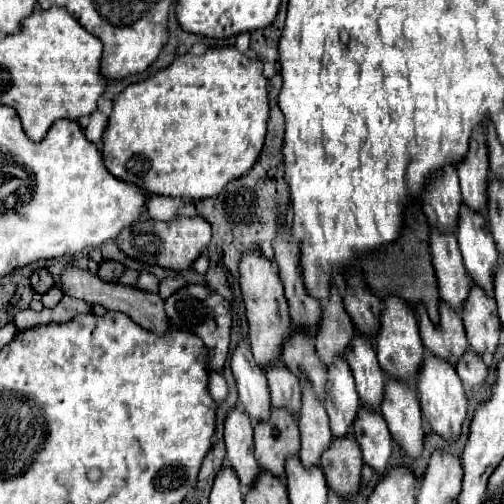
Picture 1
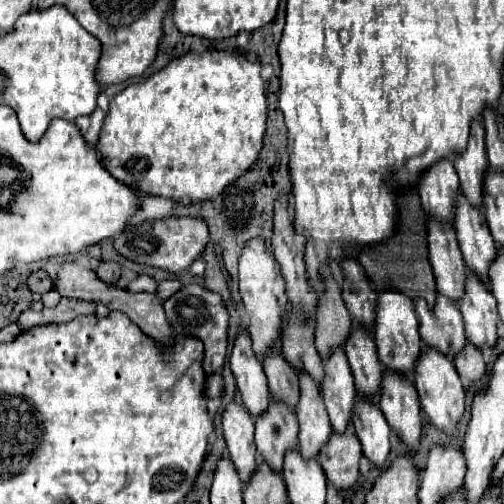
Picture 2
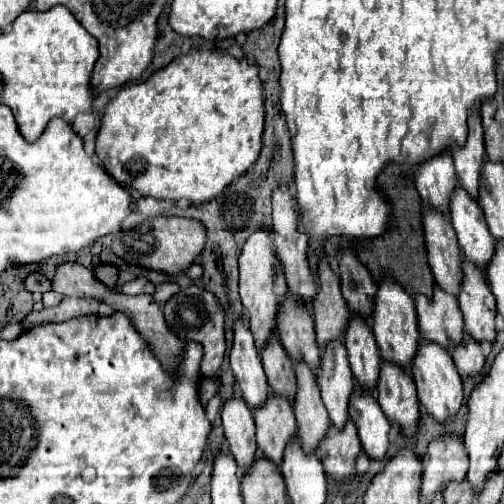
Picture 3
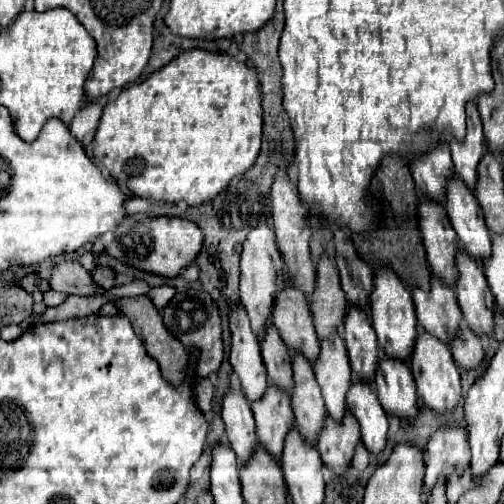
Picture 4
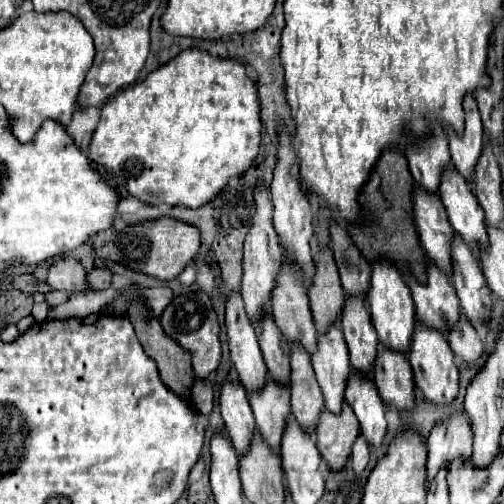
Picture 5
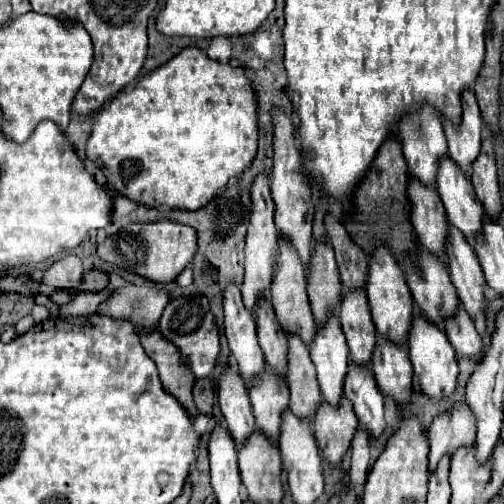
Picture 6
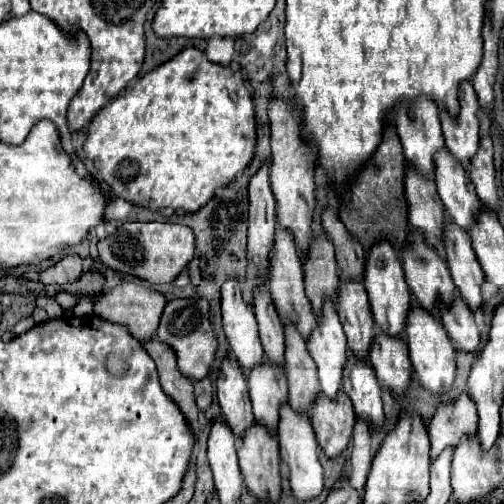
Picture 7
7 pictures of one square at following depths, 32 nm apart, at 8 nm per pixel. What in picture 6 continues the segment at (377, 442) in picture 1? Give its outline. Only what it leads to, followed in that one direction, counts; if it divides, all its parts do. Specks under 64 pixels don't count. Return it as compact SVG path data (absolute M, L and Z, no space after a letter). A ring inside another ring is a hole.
M350 364L344 382L344 396L352 402L360 426L368 438L378 440L386 428L384 422L384 398L370 368L356 368Z

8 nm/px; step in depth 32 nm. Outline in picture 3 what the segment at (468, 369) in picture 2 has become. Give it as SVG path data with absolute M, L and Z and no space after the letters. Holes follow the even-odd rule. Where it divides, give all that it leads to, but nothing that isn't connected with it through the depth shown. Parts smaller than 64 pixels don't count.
M464 338L464 348L460 348L460 352L456 352L454 356L454 364L462 376L462 380L478 376L480 370L484 370L484 356L480 350L480 344L476 344L472 338Z

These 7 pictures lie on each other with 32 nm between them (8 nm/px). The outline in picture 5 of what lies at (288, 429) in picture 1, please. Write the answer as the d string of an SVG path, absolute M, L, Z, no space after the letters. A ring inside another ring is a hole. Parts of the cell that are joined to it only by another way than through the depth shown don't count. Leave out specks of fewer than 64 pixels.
M270 380L262 388L262 392L250 398L250 406L254 410L256 428L260 438L274 450L280 450L282 436L286 432L290 410L290 390L280 388L280 384L272 384Z

